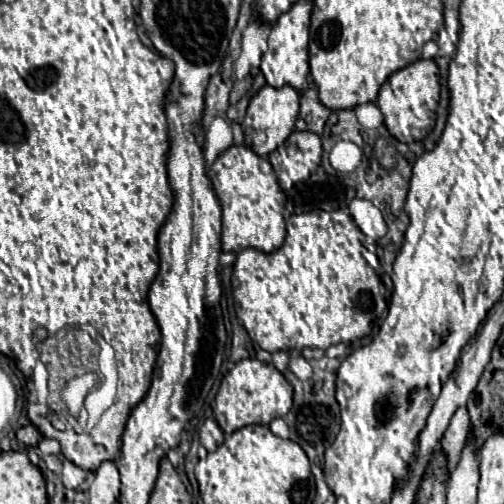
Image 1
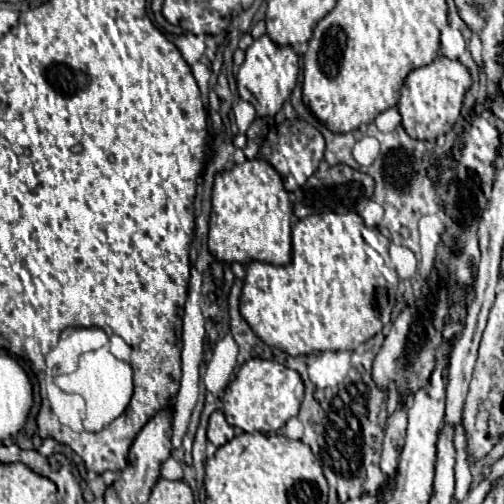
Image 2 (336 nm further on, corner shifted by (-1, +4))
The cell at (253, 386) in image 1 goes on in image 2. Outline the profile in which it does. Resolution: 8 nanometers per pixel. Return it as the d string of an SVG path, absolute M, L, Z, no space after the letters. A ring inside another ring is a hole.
M252 358L242 364L236 378L224 390L224 416L228 424L242 428L244 432L274 432L280 430L300 410L304 398L304 384L296 370L290 370L278 362Z

